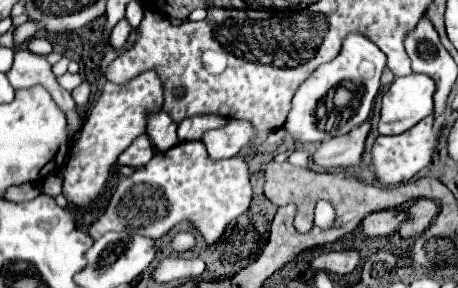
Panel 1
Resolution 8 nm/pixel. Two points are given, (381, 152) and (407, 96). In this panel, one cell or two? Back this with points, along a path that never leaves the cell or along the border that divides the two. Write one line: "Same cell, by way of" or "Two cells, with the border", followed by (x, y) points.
Two cells, with the border (380, 135), (403, 135), (403, 132), (410, 131), (411, 128), (415, 127), (415, 124), (418, 124), (421, 120), (427, 119), (427, 116), (434, 115)

